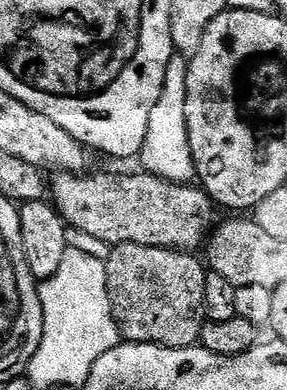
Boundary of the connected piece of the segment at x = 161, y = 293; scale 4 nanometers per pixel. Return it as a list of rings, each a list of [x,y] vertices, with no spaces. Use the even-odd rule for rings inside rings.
[[[117,244],[110,249],[111,257],[106,257],[107,285],[111,295],[111,312],[115,321],[119,323],[119,330],[124,341],[133,344],[161,344],[165,348],[189,348],[200,343],[199,335],[205,323],[207,311],[205,310],[205,278],[208,269],[198,260],[198,255],[190,252],[181,252],[178,248],[158,248],[157,246],[141,246],[140,244]]]

